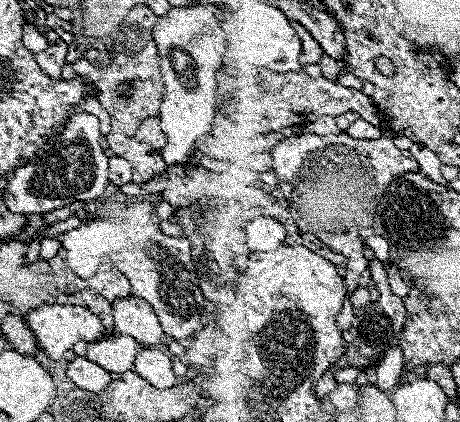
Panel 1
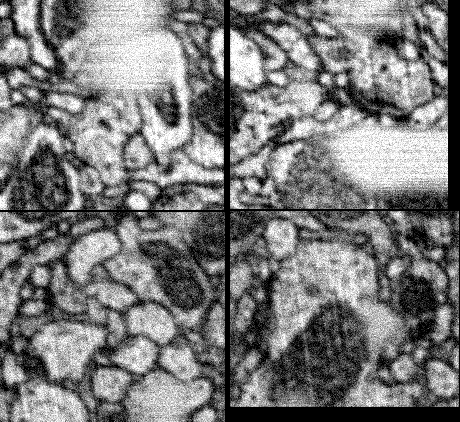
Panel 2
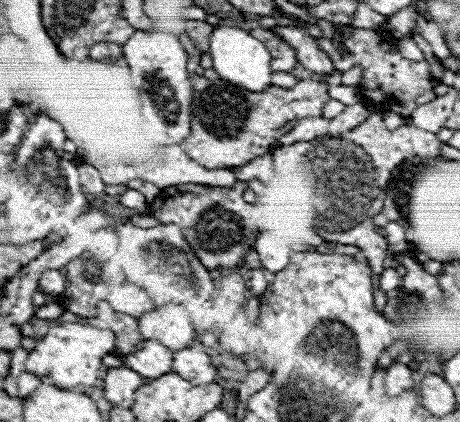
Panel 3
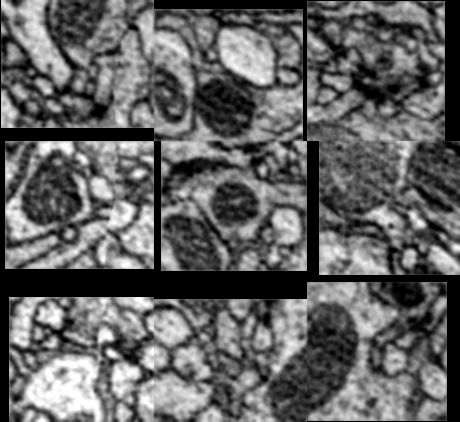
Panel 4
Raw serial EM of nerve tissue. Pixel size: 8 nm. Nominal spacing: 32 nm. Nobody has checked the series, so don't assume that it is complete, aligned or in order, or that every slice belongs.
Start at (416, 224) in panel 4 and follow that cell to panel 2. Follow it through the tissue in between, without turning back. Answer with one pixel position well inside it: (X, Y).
(401, 218)

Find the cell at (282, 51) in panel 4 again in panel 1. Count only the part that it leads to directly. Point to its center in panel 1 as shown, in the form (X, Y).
(311, 53)

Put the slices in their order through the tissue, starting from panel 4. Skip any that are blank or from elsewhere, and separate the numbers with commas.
4, 3, 2, 1

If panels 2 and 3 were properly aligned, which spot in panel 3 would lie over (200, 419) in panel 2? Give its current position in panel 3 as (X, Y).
(212, 421)

